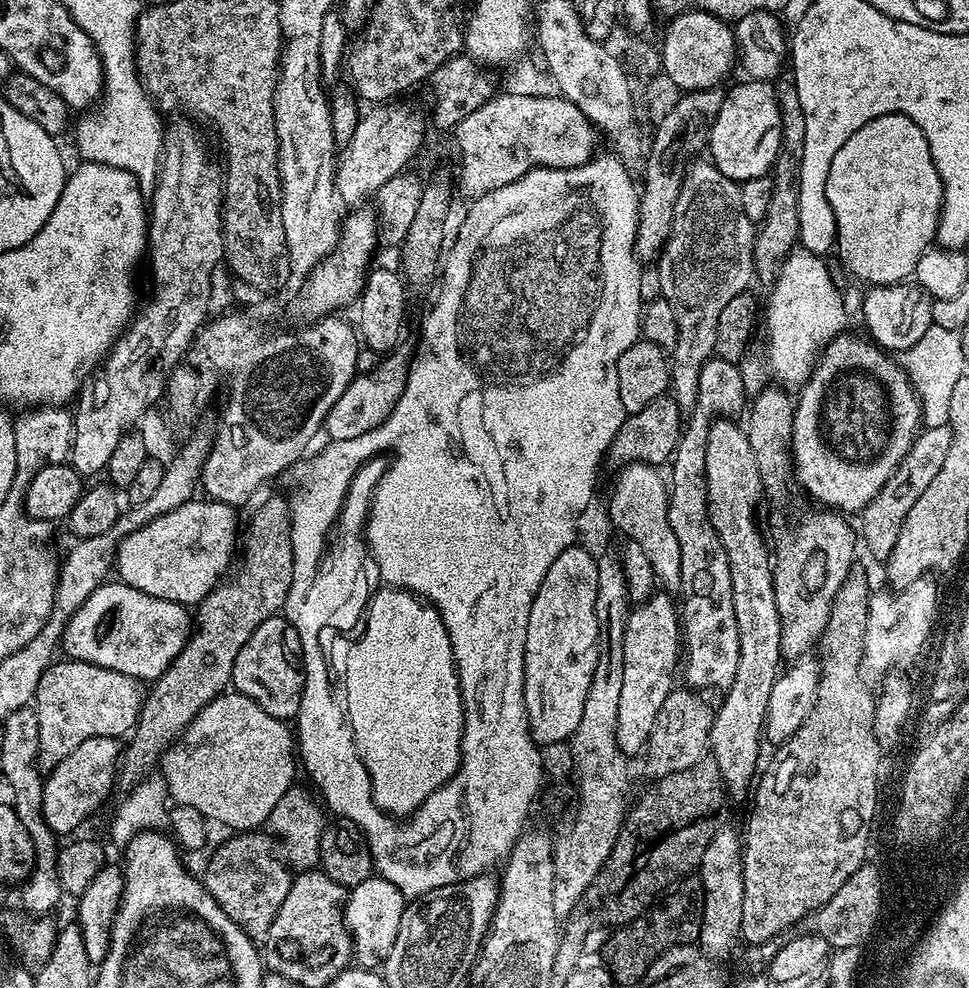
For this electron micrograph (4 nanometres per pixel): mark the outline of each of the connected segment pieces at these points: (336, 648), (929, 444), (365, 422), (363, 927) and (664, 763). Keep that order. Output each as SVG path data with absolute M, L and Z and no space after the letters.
M394 590L394 592L384 592L378 596L378 600L370 602L372 604L372 612L370 612L370 624L362 626L354 632L354 638L348 642L336 642L324 648L322 638L316 638L316 648L320 650L320 657L323 657L324 666L328 668L328 694L332 704L337 708L337 715L340 715L342 726L348 732L349 744L352 744L352 756L360 764L360 768L364 771L364 779L368 783L368 797L372 803L372 810L379 812L384 820L396 827L396 824L404 824L406 828L413 820L419 816L420 812L424 812L428 801L432 797L440 796L445 793L452 781L456 780L464 770L465 757L465 741L466 732L460 730L462 724L462 716L460 716L460 702L458 702L458 694L456 694L456 684L454 674L460 672L460 659L457 651L453 650L452 644L449 642L449 636L441 622L442 612L436 602L425 592L402 592L402 590Z
M947 424L927 426L917 432L916 440L902 458L900 465L894 470L892 477L882 486L882 490L878 490L878 494L874 494L874 498L867 504L864 511L859 513L860 528L858 524L858 532L862 537L863 547L864 544L868 547L868 552L874 559L880 560L880 562L887 561L888 555L894 550L894 542L898 542L898 534L902 534L902 522L906 522L906 514L910 514L914 502L918 502L918 498L922 498L926 486L930 486L931 480L938 475L938 470L942 470L942 462L946 462L946 450L950 450L951 437L952 429Z
M404 346L397 347L391 354L385 355L374 370L359 373L342 390L342 398L334 402L330 414L326 414L323 431L328 432L329 441L358 438L358 434L366 434L379 426L392 413L398 398L402 398L404 387L408 381L410 356Z
M373 874L366 882L347 893L344 905L344 926L352 935L354 960L359 967L379 969L394 950L394 938L398 934L400 919L406 907L406 897L379 876Z
M673 690L658 709L658 718L654 718L654 730L648 735L648 768L653 777L669 776L686 770L690 762L695 762L705 755L709 747L708 735L712 733L713 705L703 704L699 695L691 691Z

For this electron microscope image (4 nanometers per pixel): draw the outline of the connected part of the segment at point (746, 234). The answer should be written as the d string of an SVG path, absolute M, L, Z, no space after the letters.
M693 159L687 165L681 189L678 190L678 200L674 202L674 218L668 241L658 257L661 274L660 295L673 307L677 320L677 340L670 348L670 392L684 410L690 410L694 406L698 398L698 374L702 374L702 366L706 366L706 362L713 359L715 331L718 329L722 308L729 305L735 295L747 293L750 288L748 283L753 283L754 280L752 251L756 241L756 228L754 222L746 218L742 210L740 184L726 178L726 174L722 174L712 165L711 159L703 159Z

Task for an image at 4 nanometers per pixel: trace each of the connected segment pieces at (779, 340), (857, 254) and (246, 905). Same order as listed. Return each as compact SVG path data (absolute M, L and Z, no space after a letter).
M793 250L780 265L780 273L770 286L768 309L764 312L764 328L768 331L768 368L777 376L779 383L803 385L817 359L829 340L837 335L832 324L823 324L820 319L833 320L840 324L844 320L844 308L835 304L840 292L832 285L825 261L813 252Z
M900 112L880 115L866 126L854 130L842 150L834 154L826 174L826 202L834 210L836 223L835 251L840 251L844 264L867 285L899 284L913 275L918 260L933 247L940 207L944 205L944 183L934 166L926 134L908 115Z
M244 830L229 836L225 844L217 846L202 883L225 910L230 910L232 921L253 942L263 942L270 934L270 926L274 926L282 901L290 894L294 876L282 859L281 845L267 831Z

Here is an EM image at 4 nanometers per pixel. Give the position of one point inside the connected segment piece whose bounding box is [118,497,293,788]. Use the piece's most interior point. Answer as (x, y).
(224, 621)

